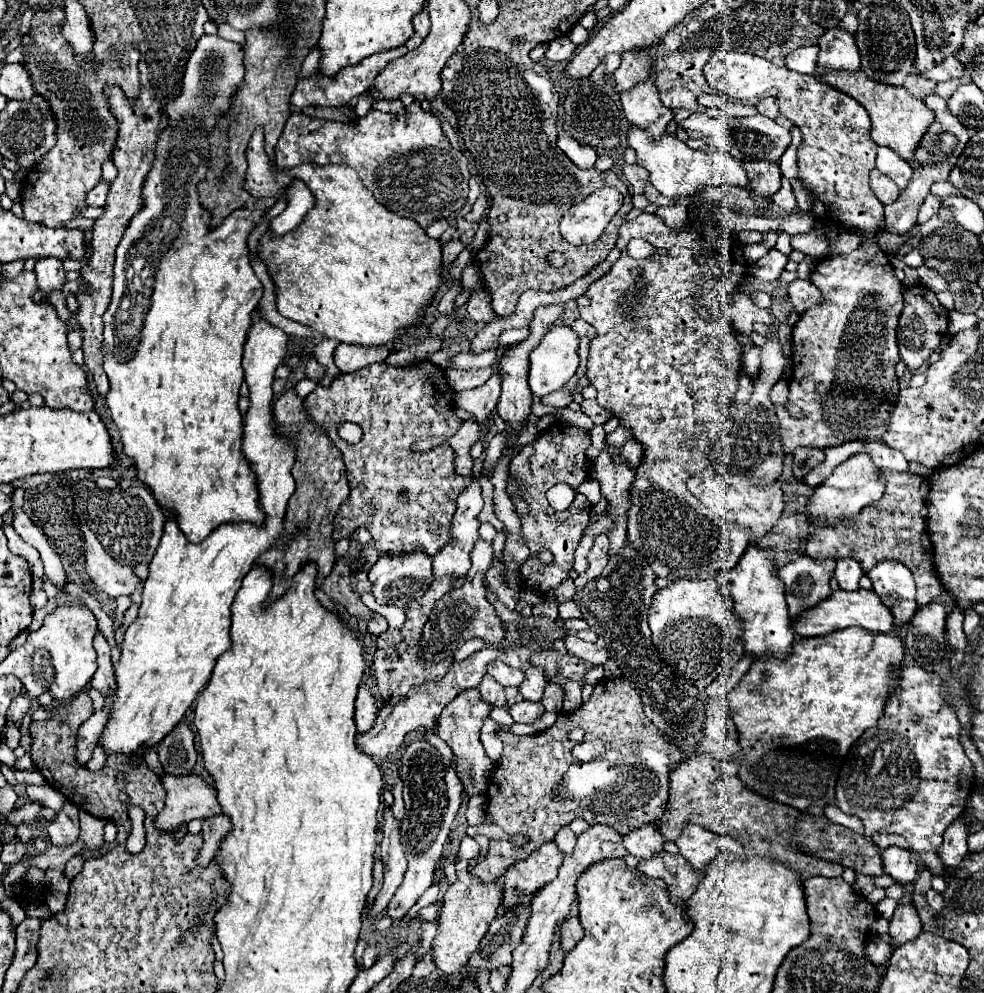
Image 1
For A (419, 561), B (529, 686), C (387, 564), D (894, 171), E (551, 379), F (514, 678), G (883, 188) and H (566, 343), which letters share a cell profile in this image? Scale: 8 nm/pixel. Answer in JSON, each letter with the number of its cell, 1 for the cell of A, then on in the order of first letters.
{"A":1,"B":2,"C":1,"D":3,"E":4,"F":5,"G":6,"H":4}

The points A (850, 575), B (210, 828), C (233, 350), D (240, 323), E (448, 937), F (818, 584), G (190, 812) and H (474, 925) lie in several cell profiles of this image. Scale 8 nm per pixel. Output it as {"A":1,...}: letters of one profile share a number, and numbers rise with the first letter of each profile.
{"A":1,"B":2,"C":3,"D":3,"E":4,"F":5,"G":6,"H":4}

